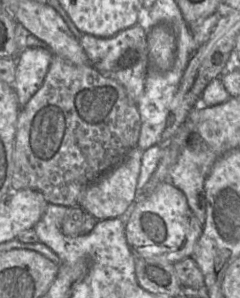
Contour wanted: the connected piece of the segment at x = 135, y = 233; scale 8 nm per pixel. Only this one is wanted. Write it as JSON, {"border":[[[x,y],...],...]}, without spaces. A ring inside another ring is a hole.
{"border":[[[168,182],[158,185],[148,196],[137,199],[124,220],[127,243],[135,258],[169,263],[192,257],[203,228],[184,193]]]}

